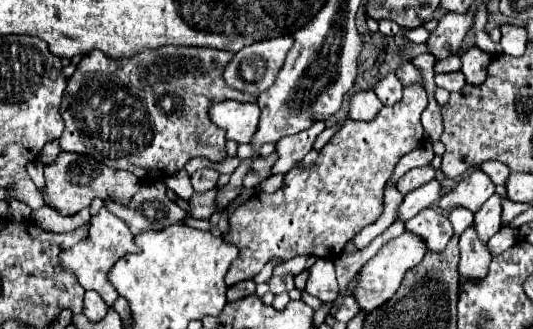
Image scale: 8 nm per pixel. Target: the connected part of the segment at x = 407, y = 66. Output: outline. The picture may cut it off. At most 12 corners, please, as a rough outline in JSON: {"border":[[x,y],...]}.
{"border":[[403,63],[395,71],[405,87],[425,87],[421,73],[413,63]]}

